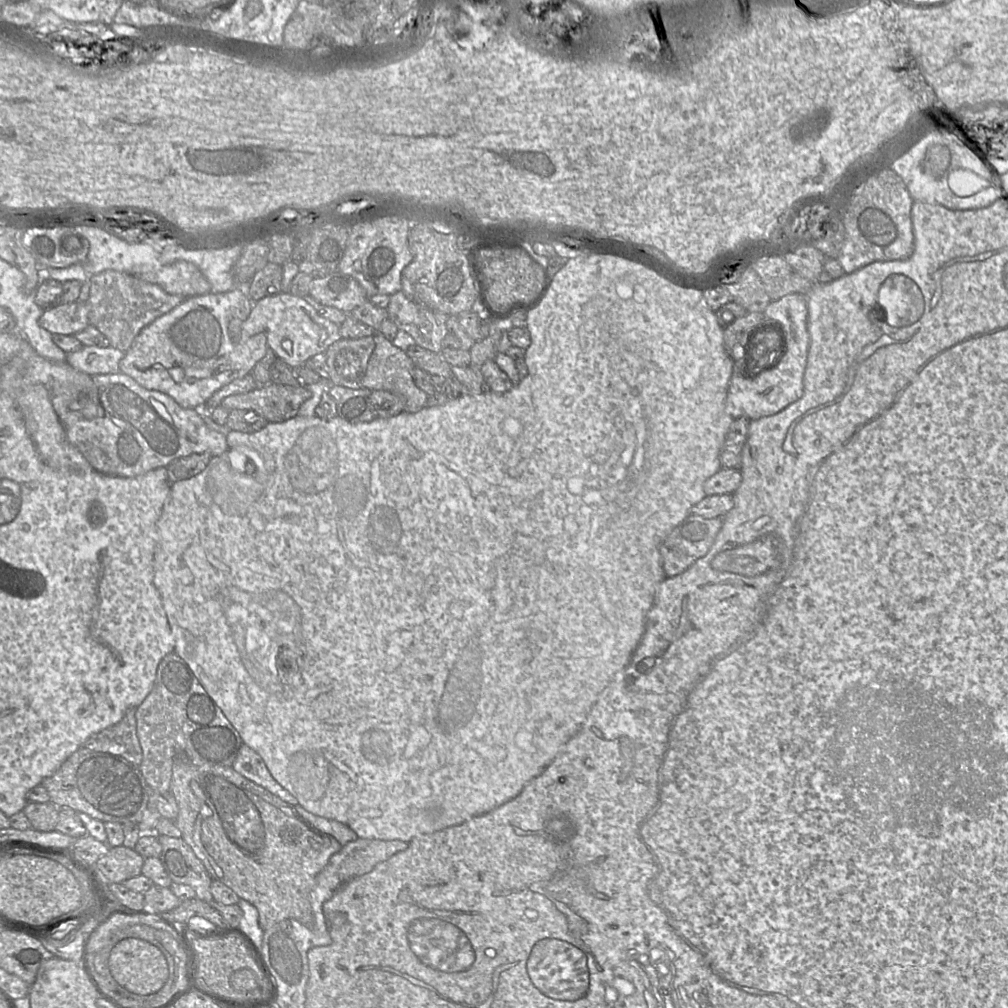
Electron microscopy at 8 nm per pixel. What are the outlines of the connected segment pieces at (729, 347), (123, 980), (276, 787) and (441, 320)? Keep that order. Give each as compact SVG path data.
M747 312L732 324L723 328L724 349L733 362L741 362L749 357L749 335L763 332L768 327L763 312Z
M136 938L119 941L111 950L108 966L111 975L120 986L140 996L157 993L169 977L168 963L160 949L147 941Z
M246 744L241 745L232 767L243 777L262 786L293 807L300 805L297 799L272 777L261 756Z
M402 291L390 296L386 310L388 319L393 321L398 329L409 334L416 345L435 353L442 350L442 340L448 334L448 315L415 302Z

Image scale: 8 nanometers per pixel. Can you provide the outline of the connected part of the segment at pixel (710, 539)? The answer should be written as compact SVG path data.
M690 514L660 545L662 565L667 577L683 573L712 547L722 528L723 518Z

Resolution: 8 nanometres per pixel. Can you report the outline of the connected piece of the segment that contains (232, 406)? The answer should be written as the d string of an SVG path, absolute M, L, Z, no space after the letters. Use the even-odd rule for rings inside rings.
M269 383L247 393L228 396L220 405L228 411L254 411L268 422L280 423L298 415L300 406L310 397L311 392L306 386Z

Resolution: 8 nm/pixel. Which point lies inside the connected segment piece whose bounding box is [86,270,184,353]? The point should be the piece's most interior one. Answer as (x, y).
(120, 305)

